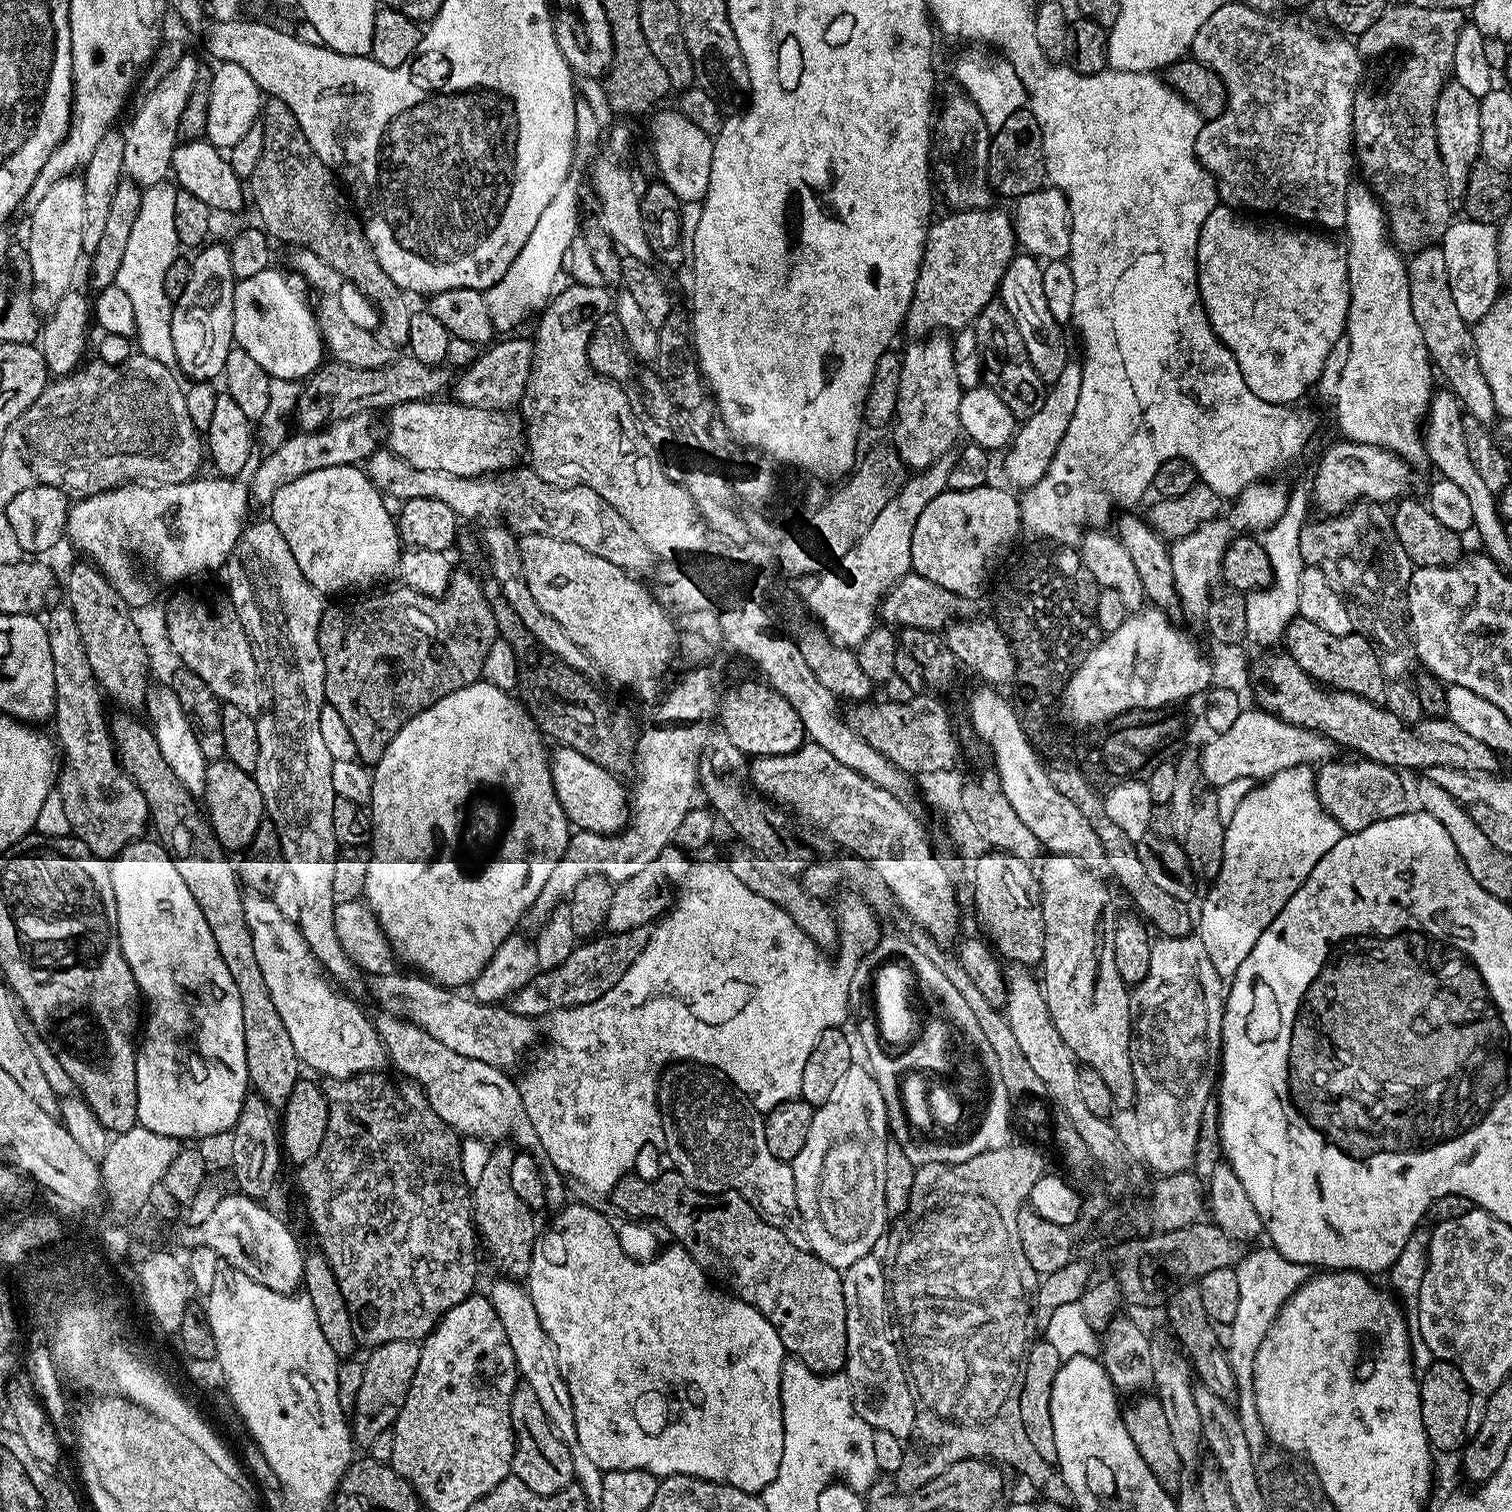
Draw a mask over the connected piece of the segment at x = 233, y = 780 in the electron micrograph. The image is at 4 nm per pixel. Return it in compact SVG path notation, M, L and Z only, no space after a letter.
M227 758L209 763L204 782L202 808L217 842L232 854L251 849L254 834L266 819L262 790L258 790L255 775L246 770L238 770L238 766L234 766Z

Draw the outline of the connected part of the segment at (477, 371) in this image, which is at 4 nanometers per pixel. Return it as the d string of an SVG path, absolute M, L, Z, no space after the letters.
M500 338L489 352L481 351L456 384L453 399L468 407L507 411L519 405L534 372L534 344L528 340Z

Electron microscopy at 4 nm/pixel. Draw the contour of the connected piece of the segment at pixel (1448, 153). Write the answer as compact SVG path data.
M1454 78L1449 79L1438 94L1438 106L1434 110L1434 126L1436 127L1438 154L1442 154L1442 166L1448 183L1448 195L1453 201L1463 201L1471 170L1480 160L1482 128L1478 97L1470 94L1470 90L1462 86L1462 82Z

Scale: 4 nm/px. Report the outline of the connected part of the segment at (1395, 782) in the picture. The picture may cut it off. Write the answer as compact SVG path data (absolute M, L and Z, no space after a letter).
M1361 759L1359 763L1340 765L1325 762L1319 765L1316 773L1318 798L1345 833L1366 830L1368 824L1401 816L1410 808L1410 792L1404 789L1404 780L1400 777L1403 775L1397 769L1373 760Z

